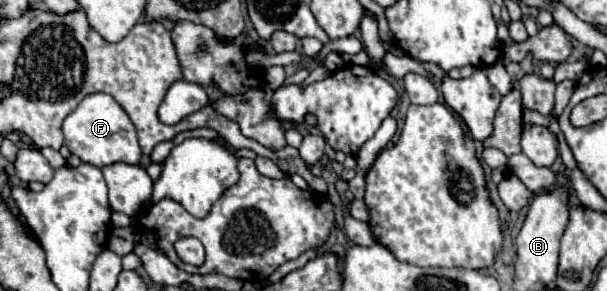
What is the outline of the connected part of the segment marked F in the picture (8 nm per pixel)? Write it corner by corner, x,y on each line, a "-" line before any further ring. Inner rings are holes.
93,93
87,95
77,109
65,117
63,121
65,145
73,155
81,161
91,163
95,167
105,167
117,161
137,165
141,161
141,147
137,143
137,131
123,111
123,107
107,93

